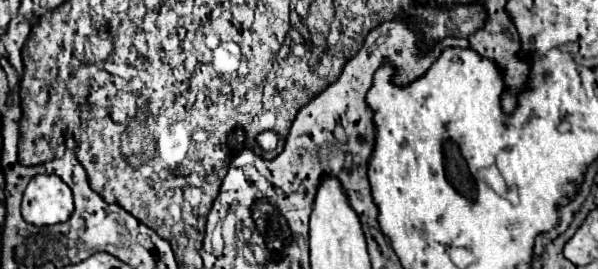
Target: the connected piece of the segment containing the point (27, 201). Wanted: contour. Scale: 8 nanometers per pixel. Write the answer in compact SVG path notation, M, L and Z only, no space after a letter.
M36 175L22 199L22 217L32 225L64 223L74 211L70 187L56 175Z

